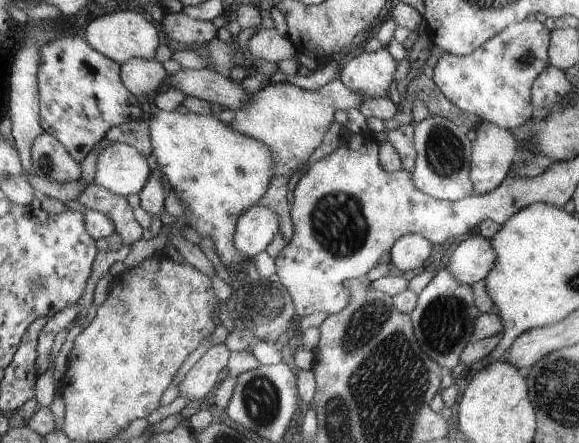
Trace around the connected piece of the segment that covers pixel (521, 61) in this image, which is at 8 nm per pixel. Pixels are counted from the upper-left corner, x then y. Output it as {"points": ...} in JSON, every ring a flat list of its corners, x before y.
{"points":[[520,21,504,27,470,55,458,57,440,53,432,81,440,93,456,107,470,115,478,115,482,123,496,123,514,131,536,117,532,105,532,85,548,67,550,31,540,21]]}

